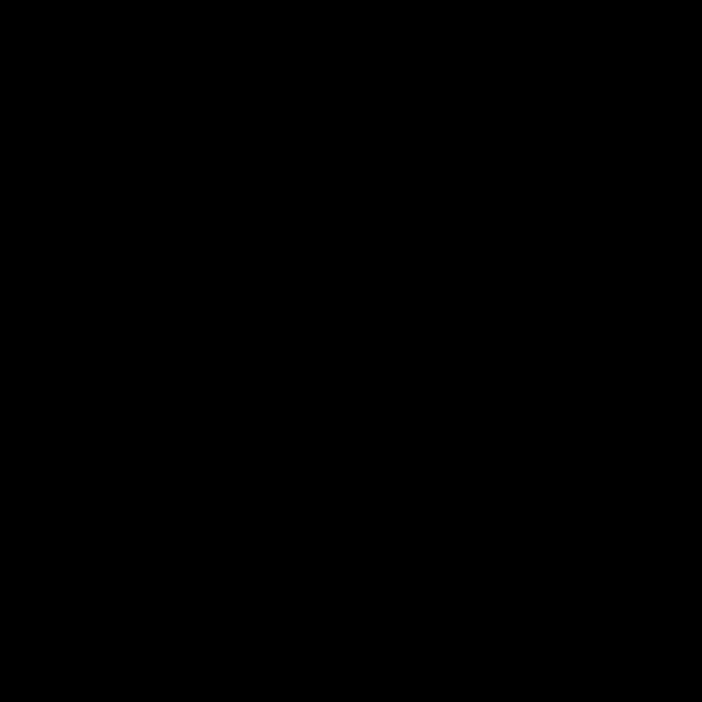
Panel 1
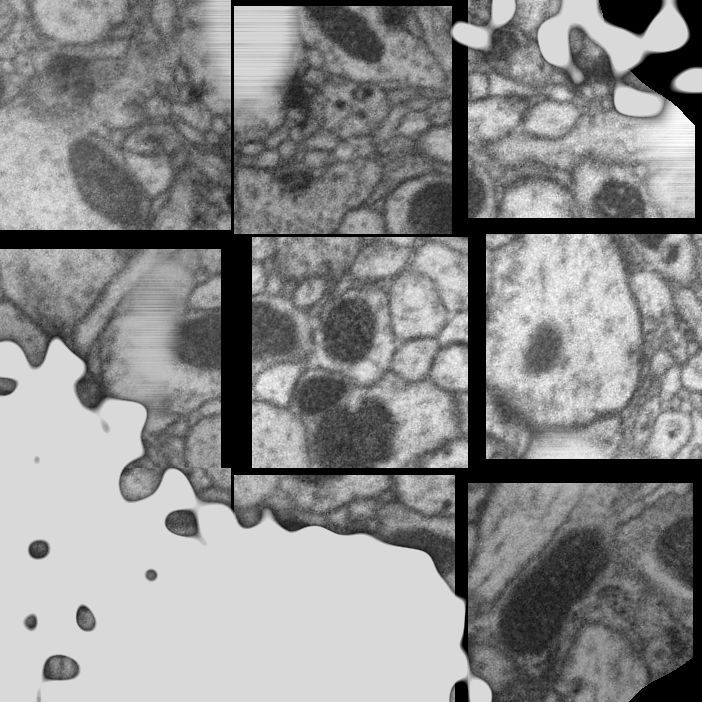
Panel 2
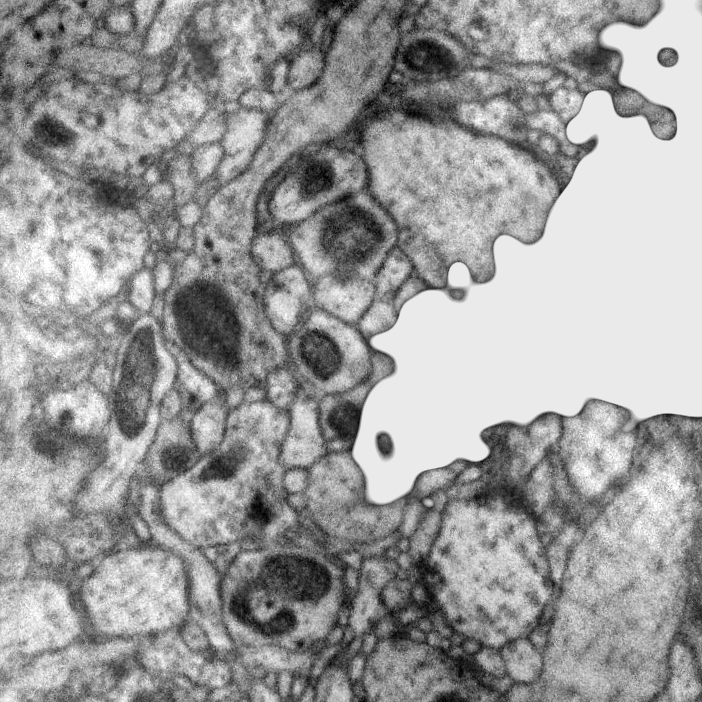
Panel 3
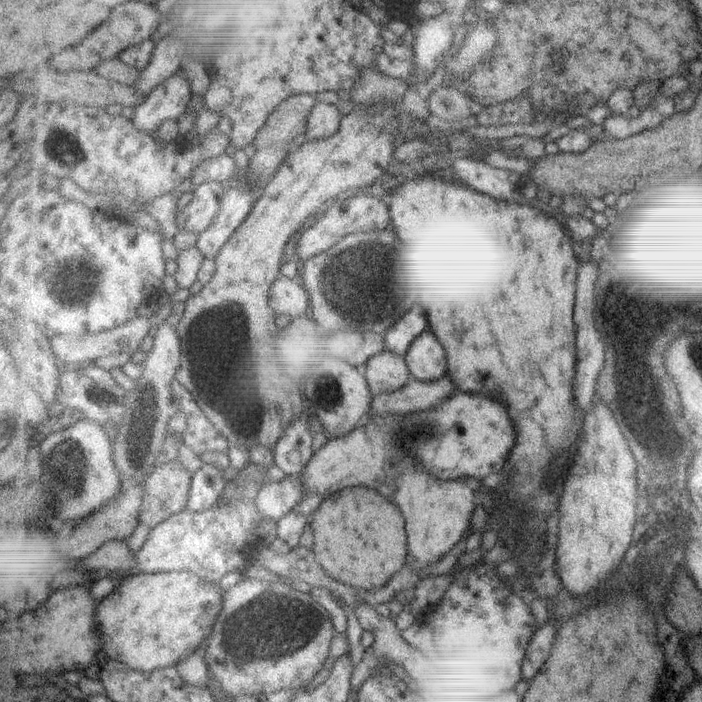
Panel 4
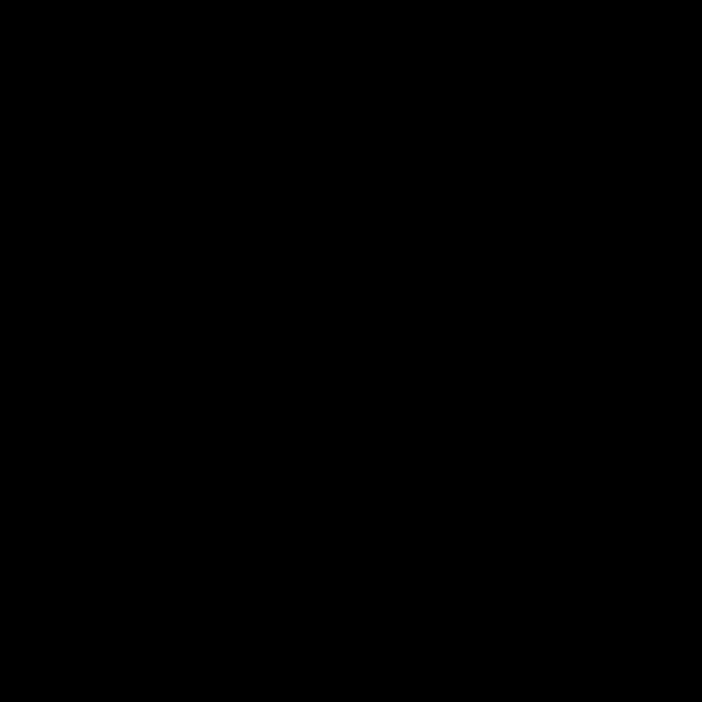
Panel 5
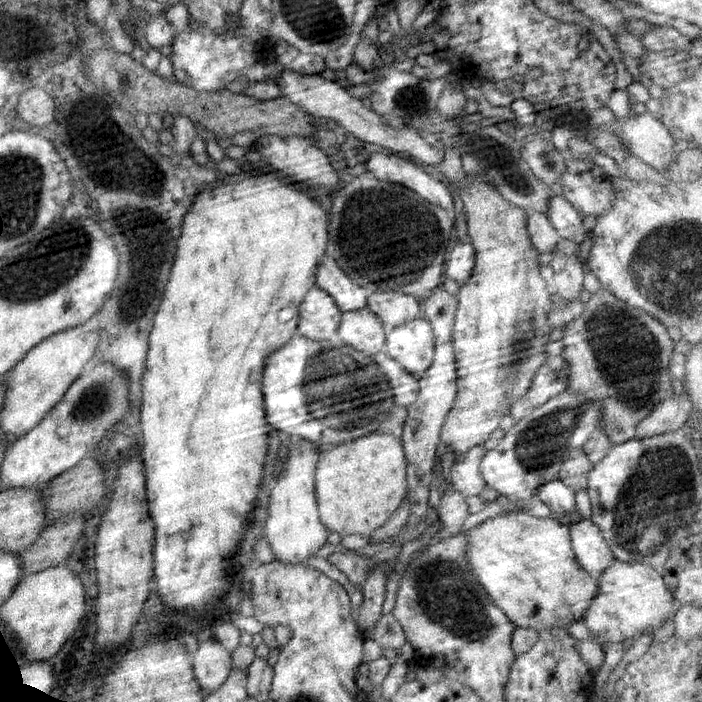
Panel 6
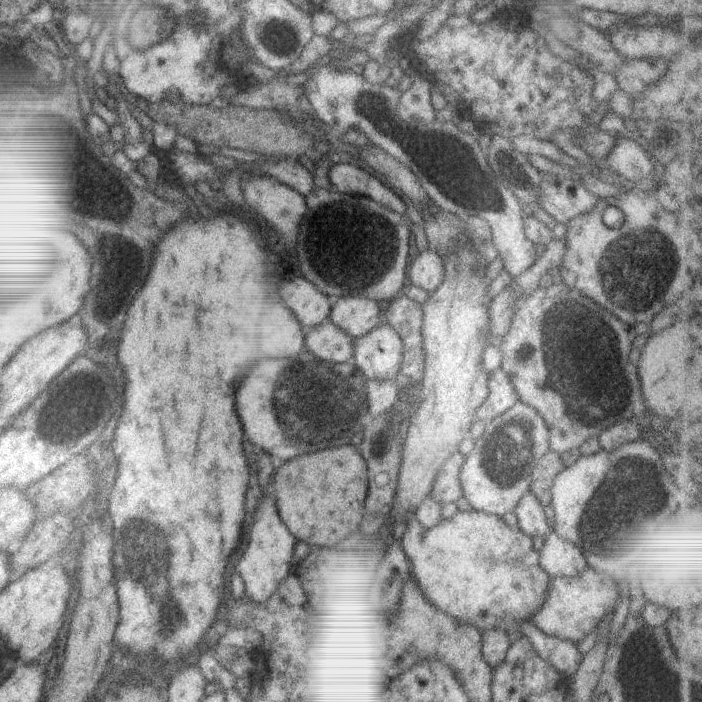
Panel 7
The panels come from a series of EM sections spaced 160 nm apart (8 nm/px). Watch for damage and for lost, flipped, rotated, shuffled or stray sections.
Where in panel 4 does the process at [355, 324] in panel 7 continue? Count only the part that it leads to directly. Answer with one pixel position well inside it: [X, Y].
[355, 348]

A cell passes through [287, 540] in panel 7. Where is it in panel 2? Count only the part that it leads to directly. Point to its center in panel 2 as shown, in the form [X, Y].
[366, 444]

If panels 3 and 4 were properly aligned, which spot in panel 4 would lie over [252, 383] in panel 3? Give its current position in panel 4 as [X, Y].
[258, 422]

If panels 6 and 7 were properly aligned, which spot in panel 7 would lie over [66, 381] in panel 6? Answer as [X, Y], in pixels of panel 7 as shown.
[32, 399]

